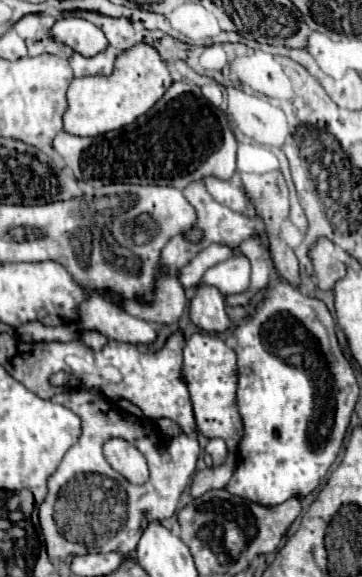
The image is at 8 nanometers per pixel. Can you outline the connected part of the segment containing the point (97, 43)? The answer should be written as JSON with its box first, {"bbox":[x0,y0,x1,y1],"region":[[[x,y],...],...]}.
{"bbox":[50,17,108,57],"region":[[[68,17],[60,19],[50,27],[50,37],[72,47],[82,57],[94,57],[108,47],[104,33],[90,21]]]}

